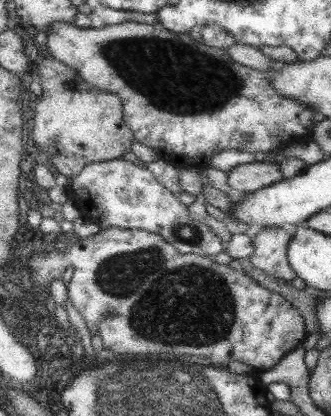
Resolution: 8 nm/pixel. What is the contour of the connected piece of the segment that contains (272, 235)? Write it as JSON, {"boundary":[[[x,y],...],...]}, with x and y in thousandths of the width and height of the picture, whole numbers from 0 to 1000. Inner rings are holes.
{"boundary":[[[852,546],[792,548],[761,579],[770,606],[752,620],[758,635],[831,668],[879,678],[897,666],[867,620],[873,579],[882,572],[885,563]]]}

